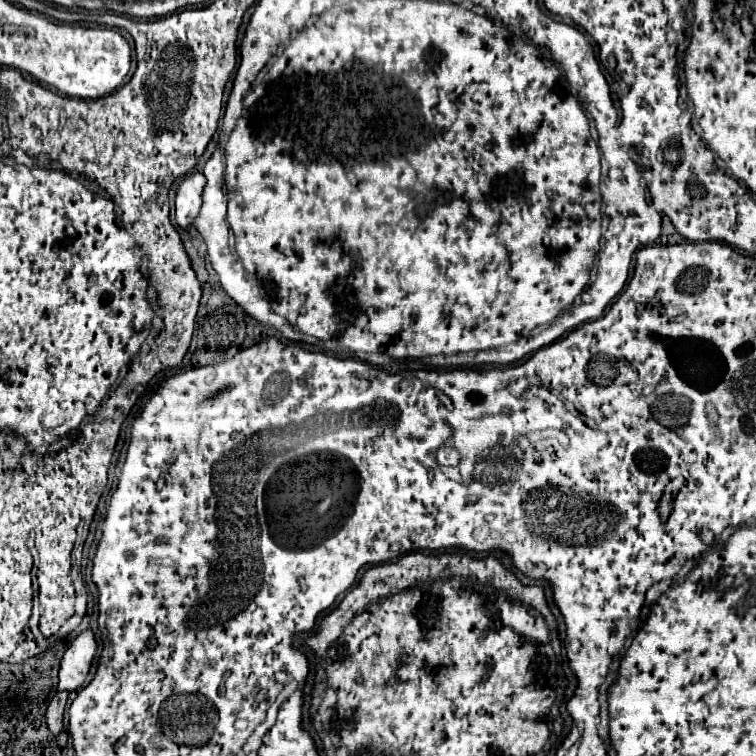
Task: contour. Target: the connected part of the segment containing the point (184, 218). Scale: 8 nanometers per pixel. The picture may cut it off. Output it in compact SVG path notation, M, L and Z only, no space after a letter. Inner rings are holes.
M200 171L188 173L182 177L176 189L176 223L180 227L188 227L198 217L202 205L202 191L206 185L206 177Z

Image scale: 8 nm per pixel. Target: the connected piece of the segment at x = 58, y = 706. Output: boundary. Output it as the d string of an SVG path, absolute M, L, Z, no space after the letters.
M58 691L48 709L46 709L46 723L48 723L48 729L58 735L62 731L62 715L64 715L64 707L66 707L66 699L68 699L68 691Z

